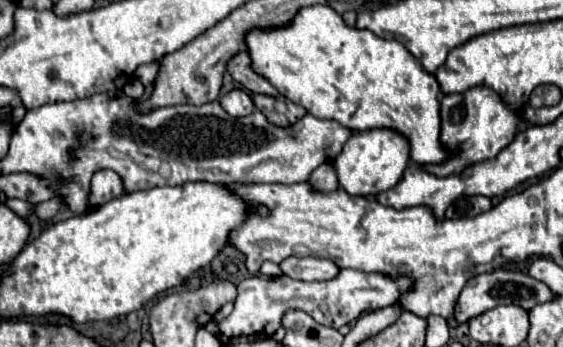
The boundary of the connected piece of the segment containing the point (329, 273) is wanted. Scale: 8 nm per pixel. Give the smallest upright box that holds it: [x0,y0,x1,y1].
[280,257,340,281]

